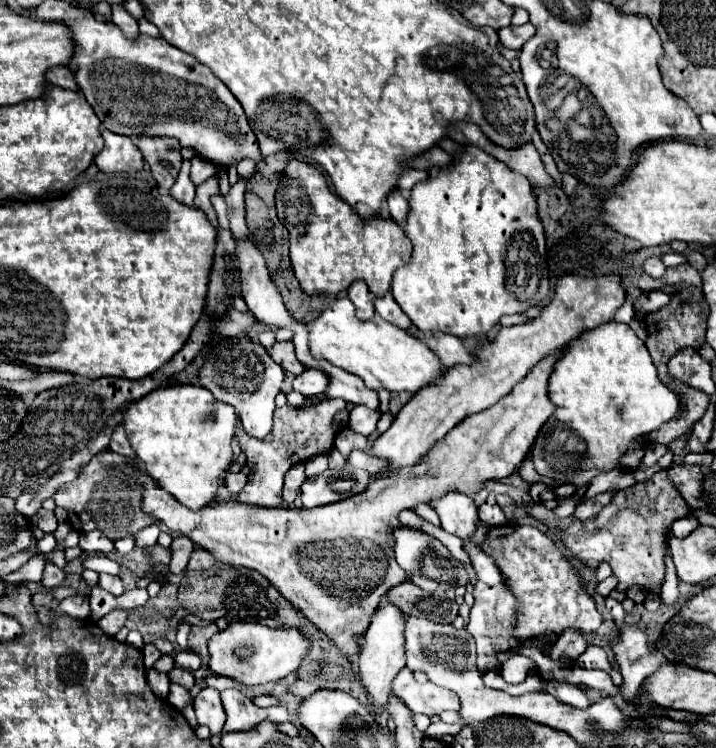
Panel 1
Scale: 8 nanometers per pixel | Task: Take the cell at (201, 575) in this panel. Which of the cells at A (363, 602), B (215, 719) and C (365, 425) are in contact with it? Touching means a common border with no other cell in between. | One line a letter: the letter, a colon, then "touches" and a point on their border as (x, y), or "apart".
A: touches (241, 566)
B: apart
C: apart

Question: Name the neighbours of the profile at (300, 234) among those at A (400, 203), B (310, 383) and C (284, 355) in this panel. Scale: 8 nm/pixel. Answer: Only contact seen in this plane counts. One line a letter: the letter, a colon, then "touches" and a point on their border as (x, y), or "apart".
A: touches (394, 220)
B: apart
C: apart

